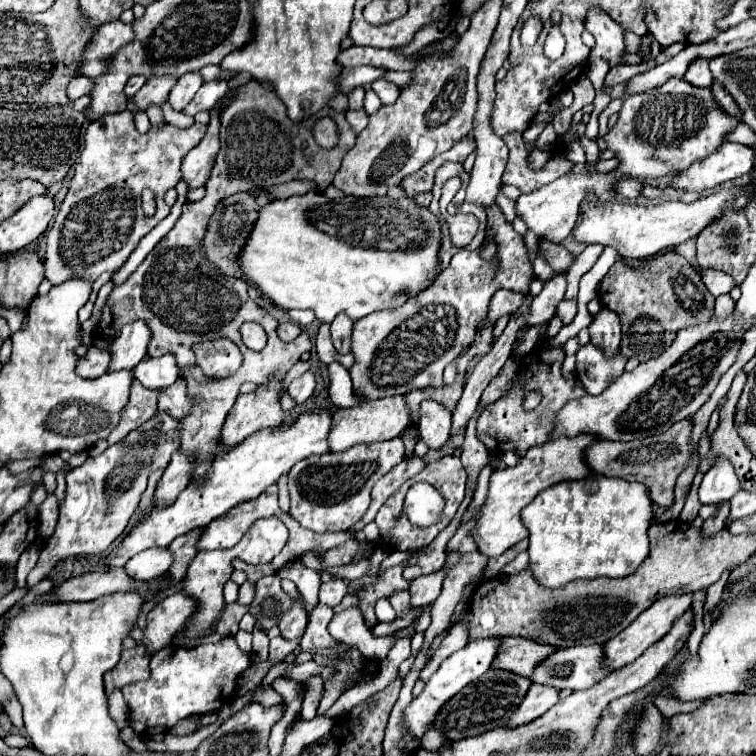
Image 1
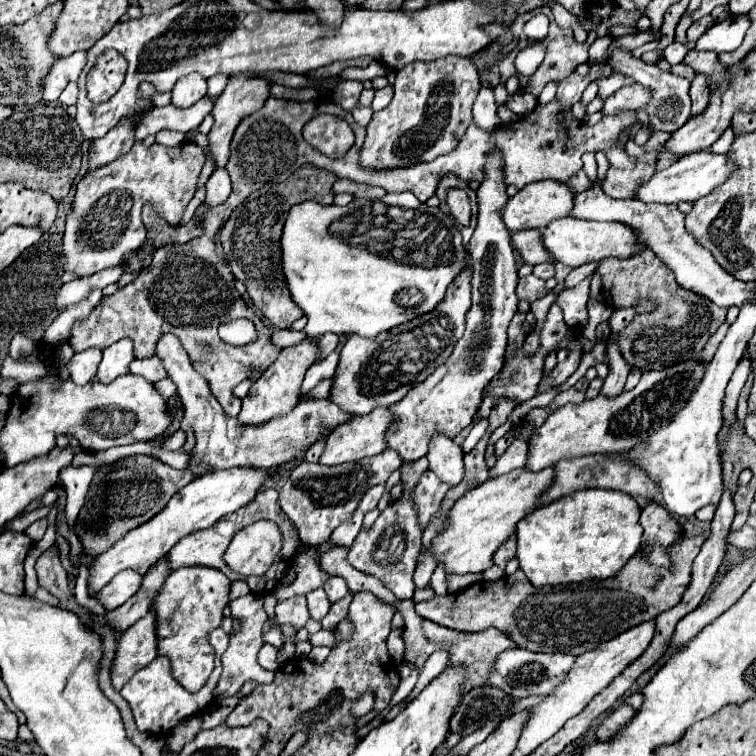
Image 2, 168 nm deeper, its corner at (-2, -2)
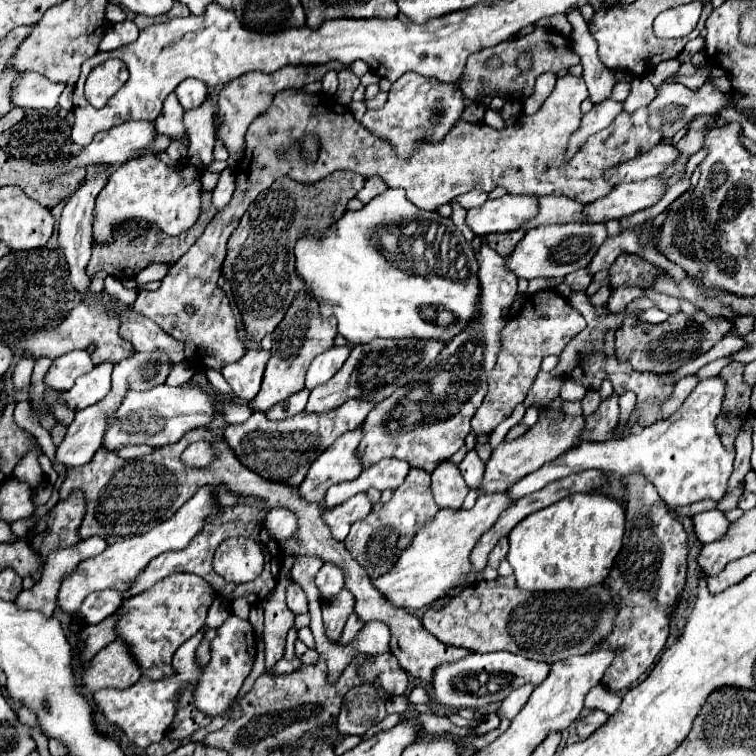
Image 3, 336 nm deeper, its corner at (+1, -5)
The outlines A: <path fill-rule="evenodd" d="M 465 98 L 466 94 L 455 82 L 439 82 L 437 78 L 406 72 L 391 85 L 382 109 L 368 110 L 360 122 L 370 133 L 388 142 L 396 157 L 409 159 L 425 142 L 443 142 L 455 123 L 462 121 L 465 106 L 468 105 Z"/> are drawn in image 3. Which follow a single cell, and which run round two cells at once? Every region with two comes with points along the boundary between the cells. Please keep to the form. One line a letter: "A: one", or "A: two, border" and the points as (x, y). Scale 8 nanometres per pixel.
A: one

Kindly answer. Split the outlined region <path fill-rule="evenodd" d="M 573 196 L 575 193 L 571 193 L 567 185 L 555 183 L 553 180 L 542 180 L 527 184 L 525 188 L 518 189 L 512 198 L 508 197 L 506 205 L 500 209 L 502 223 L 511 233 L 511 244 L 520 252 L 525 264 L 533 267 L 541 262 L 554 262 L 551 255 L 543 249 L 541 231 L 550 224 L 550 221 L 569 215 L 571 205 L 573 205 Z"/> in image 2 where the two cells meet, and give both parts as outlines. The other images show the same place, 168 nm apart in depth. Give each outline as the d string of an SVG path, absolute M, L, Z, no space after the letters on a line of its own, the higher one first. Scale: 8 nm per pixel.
M542 180L527 184L525 188L518 189L518 192L508 197L506 205L500 209L502 223L510 233L519 232L519 230L545 228L550 221L557 218L564 218L569 215L571 205L573 205L573 196L570 188L565 184L555 183L553 180Z
M529 229L519 230L511 233L511 244L522 256L525 264L538 265L542 263L552 263L551 255L543 249L541 230Z

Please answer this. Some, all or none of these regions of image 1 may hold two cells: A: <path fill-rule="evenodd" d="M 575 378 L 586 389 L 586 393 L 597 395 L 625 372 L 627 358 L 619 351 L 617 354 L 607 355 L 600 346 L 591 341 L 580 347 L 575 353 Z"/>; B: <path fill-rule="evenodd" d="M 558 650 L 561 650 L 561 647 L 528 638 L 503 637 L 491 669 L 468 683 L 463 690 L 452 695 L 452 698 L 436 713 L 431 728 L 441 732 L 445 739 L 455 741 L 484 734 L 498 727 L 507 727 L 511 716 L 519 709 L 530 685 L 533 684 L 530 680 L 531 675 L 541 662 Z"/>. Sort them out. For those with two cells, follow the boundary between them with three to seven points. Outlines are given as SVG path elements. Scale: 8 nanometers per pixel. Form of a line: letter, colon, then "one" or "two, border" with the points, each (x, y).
A: one
B: two, border (491, 668), (508, 669), (529, 677)

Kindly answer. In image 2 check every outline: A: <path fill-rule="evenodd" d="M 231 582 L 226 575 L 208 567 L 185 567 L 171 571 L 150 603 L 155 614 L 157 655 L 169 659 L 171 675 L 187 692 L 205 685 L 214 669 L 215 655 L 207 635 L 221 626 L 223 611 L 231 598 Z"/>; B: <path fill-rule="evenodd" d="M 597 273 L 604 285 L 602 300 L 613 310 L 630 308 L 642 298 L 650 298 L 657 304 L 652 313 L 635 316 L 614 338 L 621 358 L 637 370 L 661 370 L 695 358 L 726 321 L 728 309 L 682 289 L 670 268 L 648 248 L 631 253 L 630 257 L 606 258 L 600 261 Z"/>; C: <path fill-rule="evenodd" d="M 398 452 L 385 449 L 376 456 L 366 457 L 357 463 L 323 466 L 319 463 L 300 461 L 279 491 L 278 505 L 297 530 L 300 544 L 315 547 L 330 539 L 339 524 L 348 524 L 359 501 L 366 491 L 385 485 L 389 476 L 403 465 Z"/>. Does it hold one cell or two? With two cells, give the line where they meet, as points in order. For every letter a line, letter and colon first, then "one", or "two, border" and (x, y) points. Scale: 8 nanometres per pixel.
A: one
B: one
C: one

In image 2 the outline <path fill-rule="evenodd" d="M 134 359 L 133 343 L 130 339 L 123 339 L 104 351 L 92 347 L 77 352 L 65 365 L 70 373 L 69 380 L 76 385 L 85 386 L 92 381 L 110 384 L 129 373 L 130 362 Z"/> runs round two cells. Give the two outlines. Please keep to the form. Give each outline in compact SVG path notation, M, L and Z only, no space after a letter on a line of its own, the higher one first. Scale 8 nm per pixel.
M123 339L108 346L103 351L98 371L95 373L94 381L101 384L110 384L114 379L129 373L129 365L134 360L133 343L130 339Z
M88 348L83 352L75 353L66 368L70 373L69 380L79 386L85 386L88 382L94 381L95 373L98 371L103 351L98 348Z

